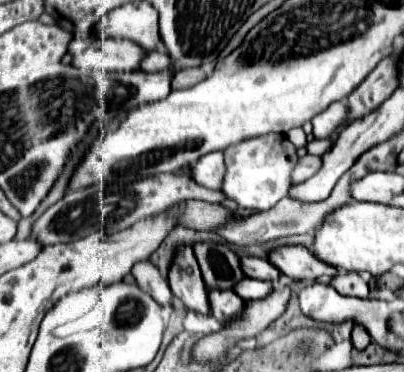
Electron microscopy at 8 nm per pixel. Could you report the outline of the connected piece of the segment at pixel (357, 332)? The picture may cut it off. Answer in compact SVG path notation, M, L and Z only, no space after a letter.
M355 326L355 330L353 330L353 348L355 350L365 350L367 346L369 346L369 336L367 336L367 330L363 330L363 328L359 328L359 326Z

